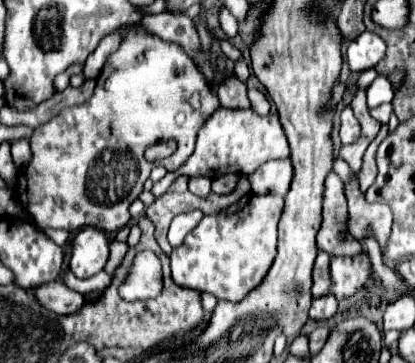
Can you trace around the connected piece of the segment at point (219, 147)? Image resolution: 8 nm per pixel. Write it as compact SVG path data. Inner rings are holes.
M220 107L206 121L206 125L208 127L198 133L196 149L190 155L190 159L180 169L166 173L164 179L160 179L158 183L154 183L152 193L156 197L164 195L168 191L168 187L174 183L174 179L180 177L180 175L186 175L186 177L208 175L212 179L218 177L218 175L226 175L226 173L250 175L262 163L266 163L270 159L286 159L286 157L290 157L290 149L288 149L286 135L282 131L278 113L268 113L266 117L260 117L252 109L248 109L248 111L234 111L234 109Z

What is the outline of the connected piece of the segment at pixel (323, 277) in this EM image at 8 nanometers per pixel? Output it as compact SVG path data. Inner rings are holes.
M320 251L314 263L314 285L312 285L312 295L322 297L328 295L330 291L330 255Z

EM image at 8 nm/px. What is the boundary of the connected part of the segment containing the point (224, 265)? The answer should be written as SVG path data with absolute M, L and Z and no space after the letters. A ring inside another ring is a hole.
M246 195L216 215L204 215L184 243L170 255L172 279L190 289L214 293L218 299L238 303L268 273L276 257L276 229L284 199L276 195Z

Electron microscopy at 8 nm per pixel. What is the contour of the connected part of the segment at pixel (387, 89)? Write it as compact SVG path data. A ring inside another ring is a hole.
M378 77L372 81L368 87L368 105L378 107L382 103L392 103L394 99L394 89L386 77Z

